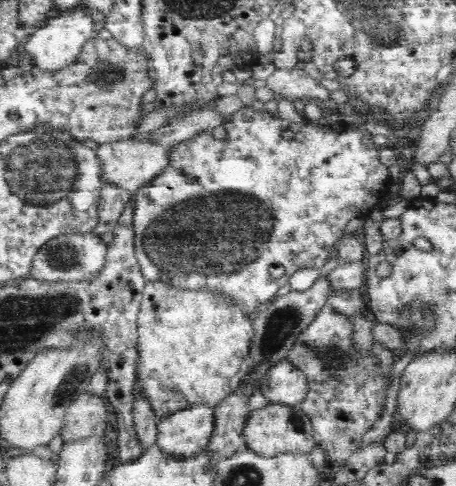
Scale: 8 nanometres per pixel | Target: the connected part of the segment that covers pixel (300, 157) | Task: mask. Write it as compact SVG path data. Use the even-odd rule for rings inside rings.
M244 106L234 114L228 124L224 124L228 134L225 140L215 139L211 132L200 132L196 138L182 141L176 144L172 152L172 167L162 172L158 178L152 180L147 187L140 188L136 193L136 203L133 209L133 225L136 233L135 250L146 281L156 282L158 280L172 282L181 288L208 288L222 289L230 294L241 308L249 313L254 309L261 309L269 301L273 301L280 288L289 284L290 278L304 268L321 268L328 259L336 253L337 243L346 235L344 230L346 224L352 218L368 218L369 214L376 208L393 185L392 174L388 166L380 163L378 154L385 146L374 142L374 134L366 128L345 123L336 117L330 120L312 121L305 118L303 122L292 122L280 116L280 112L270 112L263 109L255 110L252 106ZM286 134L292 134L286 138ZM292 252L299 256L292 258Z

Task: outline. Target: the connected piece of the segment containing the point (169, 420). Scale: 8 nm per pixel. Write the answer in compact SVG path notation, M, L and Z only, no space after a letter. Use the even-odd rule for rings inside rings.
M198 401L162 416L157 443L174 455L191 455L208 447L216 430L216 405Z

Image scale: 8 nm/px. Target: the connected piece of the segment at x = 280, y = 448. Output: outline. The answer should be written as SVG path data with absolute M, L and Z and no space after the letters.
M268 403L262 408L253 410L247 418L242 436L246 449L262 457L271 457L281 452L309 453L317 442L312 421L299 404L293 407L289 404Z

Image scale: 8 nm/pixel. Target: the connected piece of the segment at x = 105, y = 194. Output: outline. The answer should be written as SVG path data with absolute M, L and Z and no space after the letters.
M104 180L100 190L98 216L99 221L108 223L116 221L126 210L129 204L131 191L126 190L120 185Z

